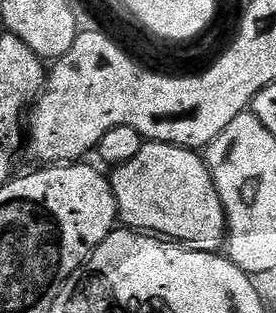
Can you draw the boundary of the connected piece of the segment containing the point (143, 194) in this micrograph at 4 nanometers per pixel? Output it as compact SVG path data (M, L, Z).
M146 141L132 160L113 166L109 179L116 195L119 218L135 230L149 231L179 243L218 241L227 236L226 212L201 152L187 149L184 145L173 145L171 141Z

